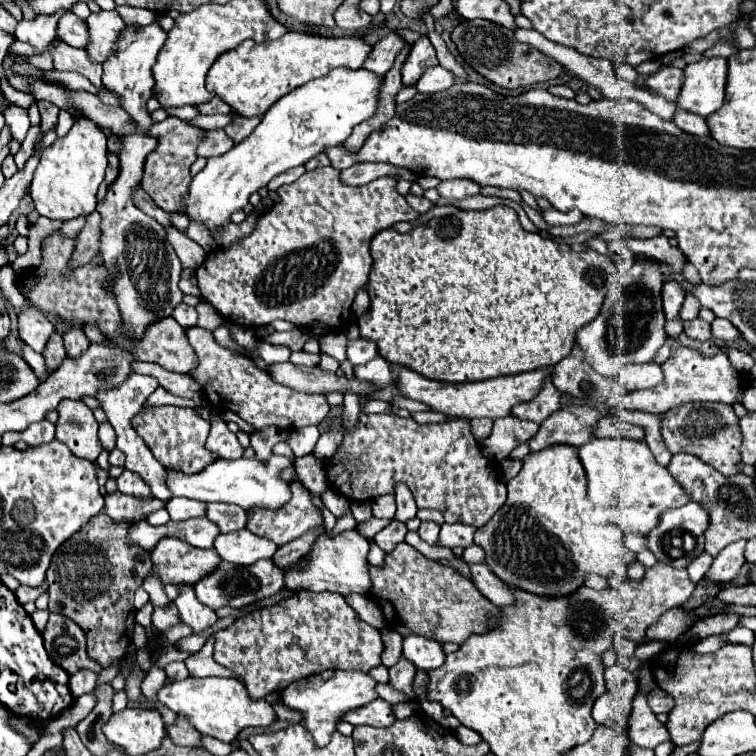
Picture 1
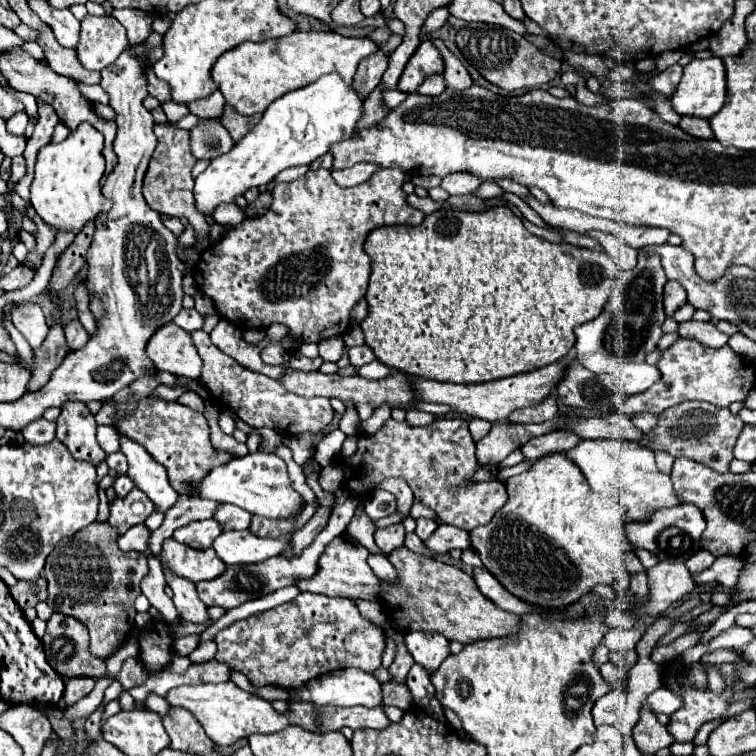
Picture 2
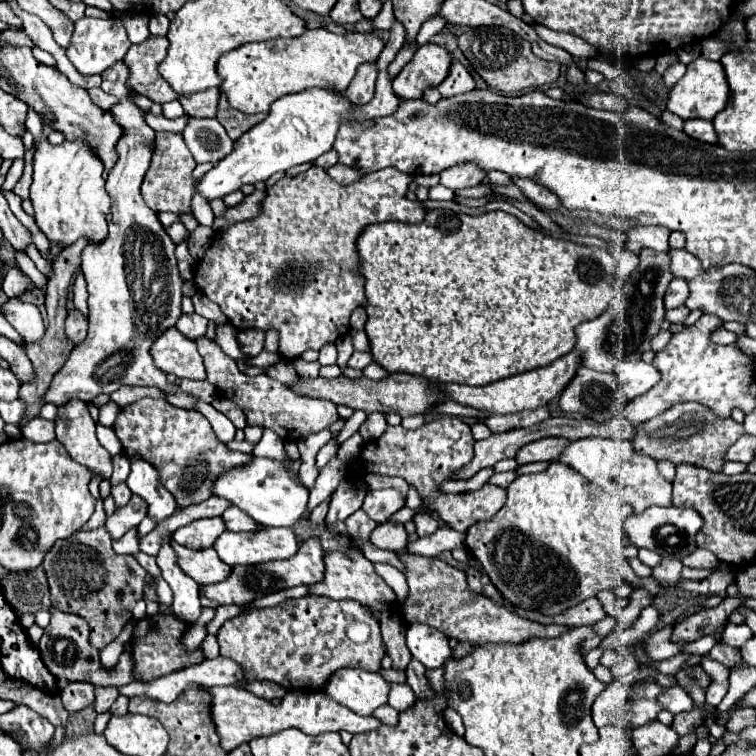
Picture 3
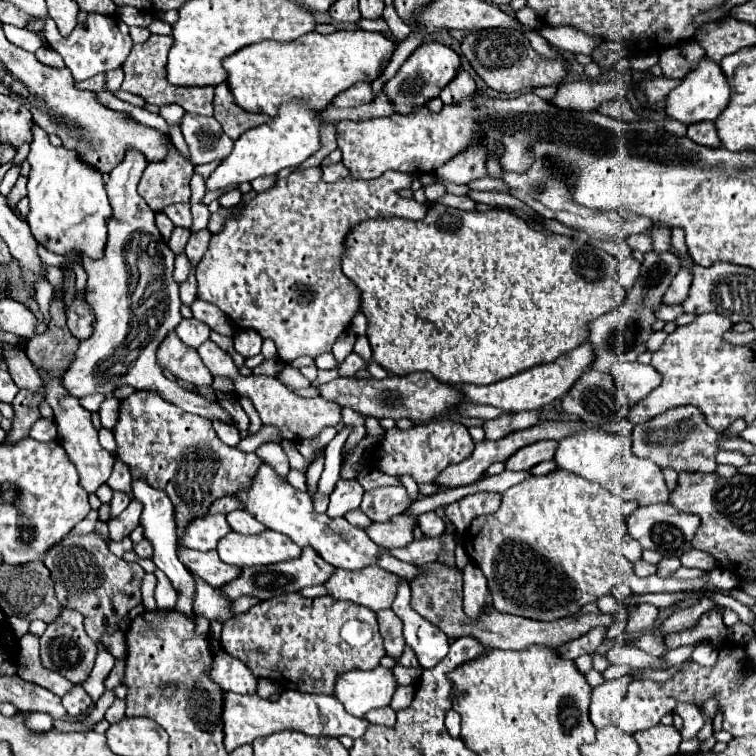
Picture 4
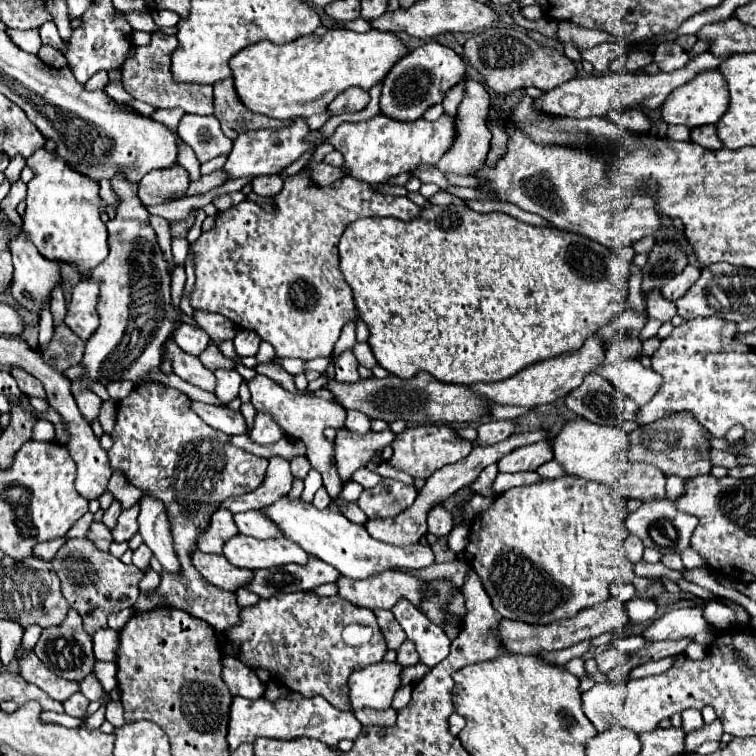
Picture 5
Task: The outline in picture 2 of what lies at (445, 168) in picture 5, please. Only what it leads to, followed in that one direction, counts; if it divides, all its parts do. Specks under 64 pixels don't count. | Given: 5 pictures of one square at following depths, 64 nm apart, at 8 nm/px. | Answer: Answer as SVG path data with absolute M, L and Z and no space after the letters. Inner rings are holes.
M450 174L450 176L446 176L446 178L442 180L440 186L442 186L450 196L454 196L454 194L462 196L462 194L474 194L474 192L478 190L480 182L478 182L478 178L474 178L474 176L470 176L470 174Z

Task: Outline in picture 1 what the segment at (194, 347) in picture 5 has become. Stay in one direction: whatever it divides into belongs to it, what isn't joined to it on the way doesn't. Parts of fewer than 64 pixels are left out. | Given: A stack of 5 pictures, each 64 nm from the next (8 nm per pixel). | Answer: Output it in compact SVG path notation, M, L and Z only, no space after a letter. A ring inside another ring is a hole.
M180 302L176 308L174 308L174 314L172 314L176 320L178 320L178 324L180 326L196 326L196 320L198 320L198 312L196 312L196 308L192 308L192 306L188 306L188 304L184 304L184 302Z

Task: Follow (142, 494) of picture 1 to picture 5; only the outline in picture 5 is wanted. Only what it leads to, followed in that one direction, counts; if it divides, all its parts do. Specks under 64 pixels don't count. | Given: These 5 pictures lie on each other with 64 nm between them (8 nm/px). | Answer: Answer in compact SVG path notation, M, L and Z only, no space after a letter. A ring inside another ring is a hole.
M114 500L114 502L112 502L112 506L104 512L104 520L102 520L102 522L112 530L112 526L116 524L116 518L120 516L120 512L122 512L122 504L120 504L118 500Z

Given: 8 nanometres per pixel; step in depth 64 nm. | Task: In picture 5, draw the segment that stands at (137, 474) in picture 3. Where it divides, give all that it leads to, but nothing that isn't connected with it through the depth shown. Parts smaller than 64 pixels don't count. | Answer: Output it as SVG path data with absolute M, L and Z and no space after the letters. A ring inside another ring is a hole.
M142 492L138 524L140 524L140 534L144 538L144 544L154 552L154 558L162 564L166 572L178 574L180 562L174 552L170 520L164 502L152 494Z

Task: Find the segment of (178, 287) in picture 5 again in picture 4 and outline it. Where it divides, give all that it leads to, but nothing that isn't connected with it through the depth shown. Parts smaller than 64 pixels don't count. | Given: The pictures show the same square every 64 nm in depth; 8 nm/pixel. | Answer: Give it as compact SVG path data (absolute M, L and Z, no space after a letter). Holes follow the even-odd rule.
M178 254L178 256L176 256L176 270L174 270L174 276L180 280L180 284L188 278L190 270L192 270L192 264L190 264L188 256L186 256L186 254Z

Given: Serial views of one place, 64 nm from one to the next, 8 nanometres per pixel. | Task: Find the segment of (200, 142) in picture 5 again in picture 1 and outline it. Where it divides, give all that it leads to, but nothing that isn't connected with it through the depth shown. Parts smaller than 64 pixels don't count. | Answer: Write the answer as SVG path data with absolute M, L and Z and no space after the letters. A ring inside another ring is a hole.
M208 130L204 144L198 148L198 156L202 158L212 158L212 156L222 156L226 154L234 142L226 136L224 130Z

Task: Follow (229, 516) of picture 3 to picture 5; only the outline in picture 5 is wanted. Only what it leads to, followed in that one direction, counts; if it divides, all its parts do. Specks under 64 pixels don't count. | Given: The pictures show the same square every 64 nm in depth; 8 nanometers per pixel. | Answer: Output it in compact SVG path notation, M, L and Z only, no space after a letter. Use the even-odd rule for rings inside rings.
M258 510L234 514L234 522L238 526L238 532L246 534L246 536L254 536L254 538L278 538L278 536L282 536L280 530L266 516L258 514Z

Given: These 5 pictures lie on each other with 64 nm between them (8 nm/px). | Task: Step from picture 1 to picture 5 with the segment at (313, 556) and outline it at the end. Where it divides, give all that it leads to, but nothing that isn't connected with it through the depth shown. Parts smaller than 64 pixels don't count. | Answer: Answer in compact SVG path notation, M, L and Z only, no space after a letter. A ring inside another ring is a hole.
M384 570L364 580L352 580L340 576L336 580L336 586L338 586L338 596L352 602L354 606L362 606L370 610L376 608L390 610L398 602L398 598L406 598L414 606L418 606L420 600L424 598L426 582L402 572Z

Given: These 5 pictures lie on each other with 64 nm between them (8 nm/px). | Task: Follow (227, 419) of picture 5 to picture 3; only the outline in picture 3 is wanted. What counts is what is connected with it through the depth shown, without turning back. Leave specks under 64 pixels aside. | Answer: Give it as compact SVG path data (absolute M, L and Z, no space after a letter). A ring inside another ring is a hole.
M124 60L102 72L102 90L116 96L118 104L110 108L124 134L116 144L118 162L106 180L106 192L112 198L112 218L108 236L102 242L90 242L82 250L82 274L88 284L90 330L88 338L74 346L66 364L54 374L42 404L64 406L78 398L84 402L100 394L110 394L120 386L158 386L168 394L168 402L178 408L194 408L196 398L168 384L166 374L150 358L150 346L158 334L174 326L182 314L182 284L176 260L176 244L160 224L158 214L150 210L140 194L142 178L150 166L154 130L146 122L146 112L134 104L136 92L128 86L130 70Z

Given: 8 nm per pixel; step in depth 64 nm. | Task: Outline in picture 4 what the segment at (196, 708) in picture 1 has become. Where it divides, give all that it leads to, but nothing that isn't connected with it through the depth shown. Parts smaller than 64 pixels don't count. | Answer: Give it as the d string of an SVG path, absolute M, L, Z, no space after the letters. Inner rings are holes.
M284 690L282 696L272 702L272 700L262 700L256 694L234 694L234 692L222 692L222 720L224 720L224 746L228 752L236 750L242 744L250 744L256 738L262 736L270 736L274 732L282 732L282 730L300 730L308 736L350 736L350 738L358 738L362 736L370 722L366 718L356 718L352 714L348 714L344 710L344 706L338 702L338 698L334 696L326 696L326 694L304 694L304 692L294 692L294 690Z

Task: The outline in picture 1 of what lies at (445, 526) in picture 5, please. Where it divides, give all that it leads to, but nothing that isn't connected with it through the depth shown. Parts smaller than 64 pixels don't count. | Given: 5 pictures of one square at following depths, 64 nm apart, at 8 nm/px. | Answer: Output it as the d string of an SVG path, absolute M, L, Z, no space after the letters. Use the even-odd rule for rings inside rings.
M422 522L422 526L418 528L418 534L422 540L426 540L432 546L438 546L438 534L440 534L440 526L434 522Z

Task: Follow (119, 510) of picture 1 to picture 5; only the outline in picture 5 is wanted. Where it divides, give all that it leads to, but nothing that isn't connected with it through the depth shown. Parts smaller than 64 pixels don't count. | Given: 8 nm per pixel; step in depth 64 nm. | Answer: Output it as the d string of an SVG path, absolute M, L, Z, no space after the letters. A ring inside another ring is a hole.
M138 504L132 506L132 508L128 508L128 510L124 510L124 512L118 516L118 524L116 524L114 530L112 530L112 538L114 538L116 542L126 542L126 540L130 540L130 538L138 532L138 522L136 522L136 518L138 518Z

